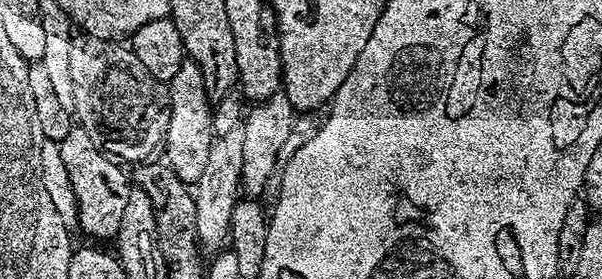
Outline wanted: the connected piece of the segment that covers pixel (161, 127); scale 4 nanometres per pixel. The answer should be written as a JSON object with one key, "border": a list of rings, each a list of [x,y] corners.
{"border":[[[76,34],[70,46],[70,82],[74,86],[74,116],[79,127],[94,138],[94,142],[117,161],[144,162],[152,151],[164,143],[164,135],[170,126],[170,102],[165,81],[154,78],[142,62],[132,53],[131,47],[116,40],[103,40],[97,36]]]}

